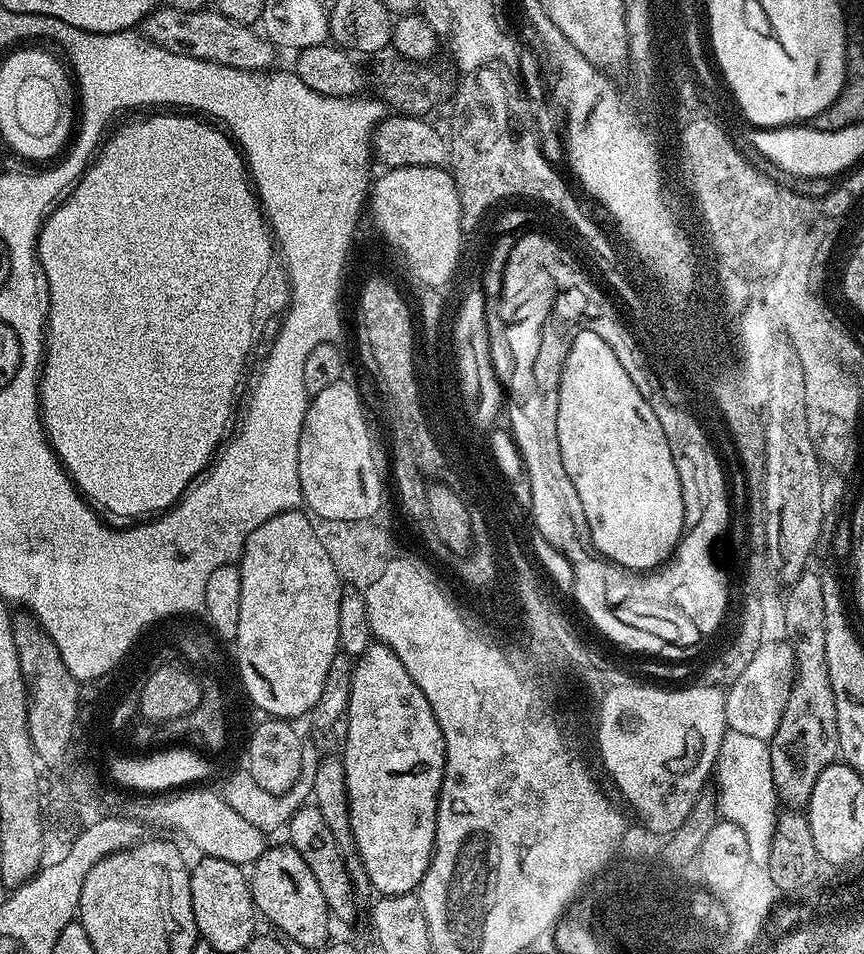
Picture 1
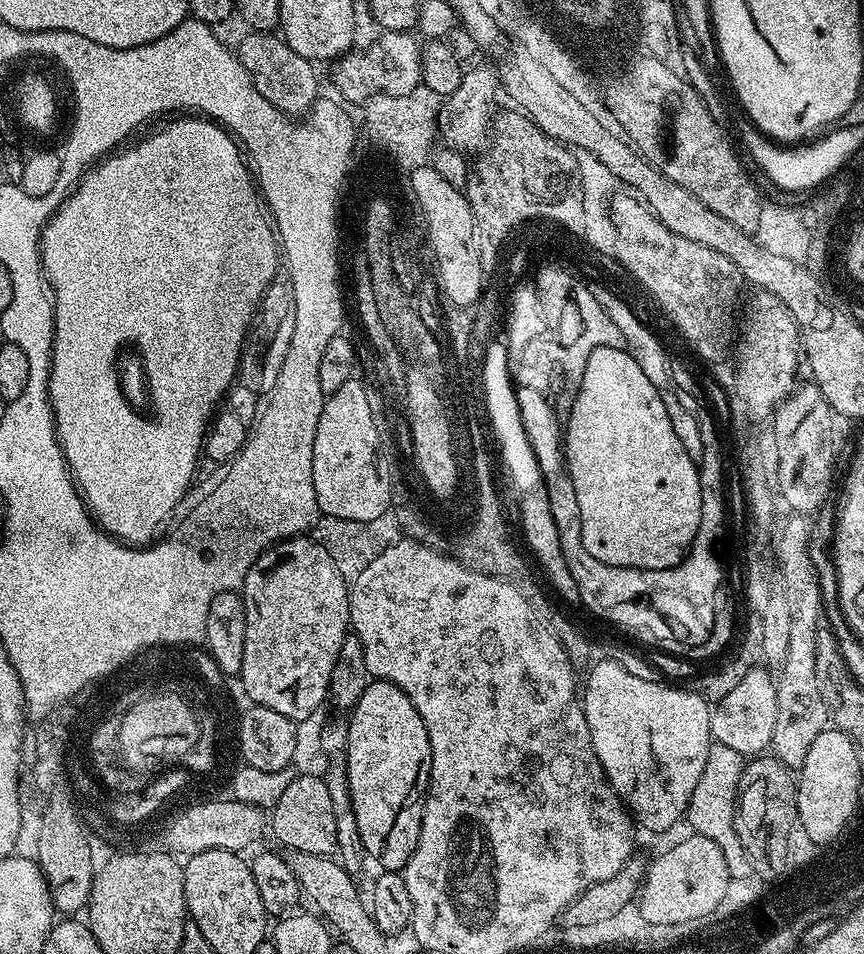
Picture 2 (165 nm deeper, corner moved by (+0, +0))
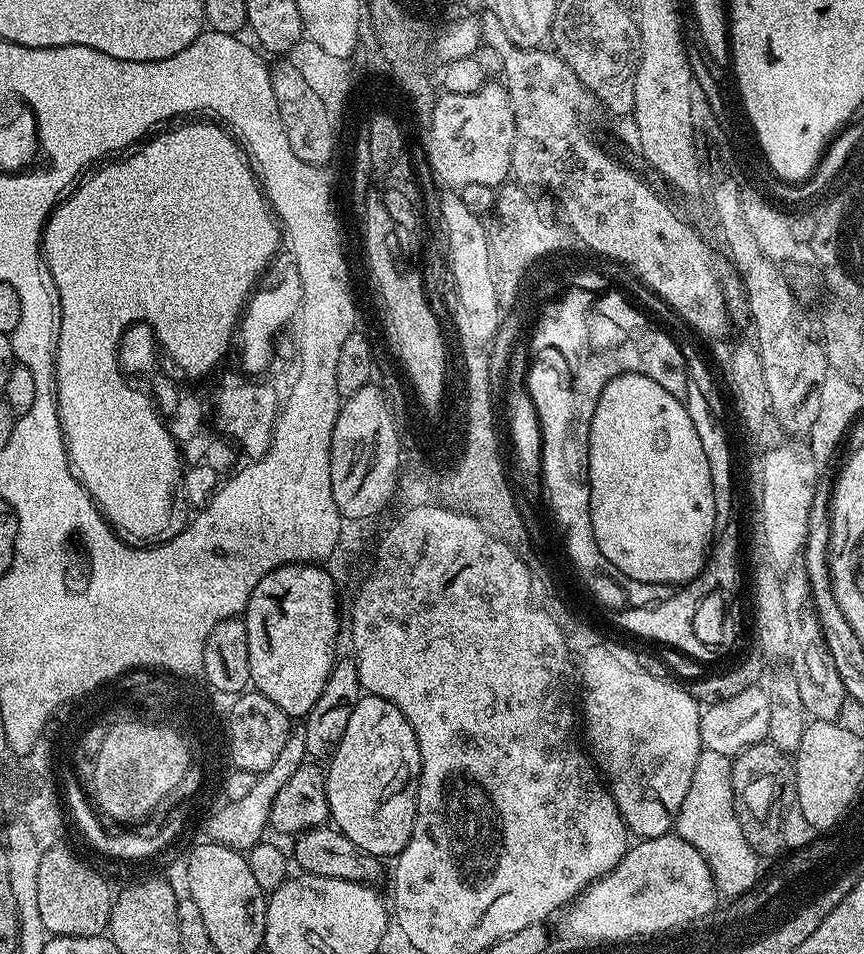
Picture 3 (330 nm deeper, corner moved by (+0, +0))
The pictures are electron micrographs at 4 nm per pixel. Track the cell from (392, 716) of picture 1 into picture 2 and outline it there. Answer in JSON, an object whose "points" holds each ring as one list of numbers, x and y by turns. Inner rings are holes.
{"points":[[373,679,369,683,368,689,362,694,362,698,358,698,358,702,350,709,350,719,348,723,348,776,350,798,353,800,354,817,357,818,358,834,361,835,363,851,372,855,381,865,381,869,389,872,400,872,408,865,410,854,414,854,414,846,418,846,418,834,422,826,422,810,424,809,424,796,428,793,428,779,430,778,430,766,432,765,432,755,430,754,430,738,426,734,426,726,422,722,422,718,418,714,418,710,414,710,414,702,410,702,410,698,406,693,397,686,390,683,389,680]]}

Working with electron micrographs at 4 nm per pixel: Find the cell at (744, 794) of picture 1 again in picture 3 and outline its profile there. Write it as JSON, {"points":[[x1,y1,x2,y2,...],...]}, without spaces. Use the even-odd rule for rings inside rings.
{"points":[[709,748,701,751,698,766,694,766,694,778,690,781,690,791,682,801,682,810,678,810,676,815,674,832,686,842,690,842,690,846,694,846,694,850,698,850,702,858,706,858,710,870,716,872,718,887,751,892,752,885,757,883,752,869,758,857,740,834,728,836,722,830,722,822,732,818,732,816,726,816,726,814,732,814,732,792,726,791,726,774,729,770,729,757,720,756,718,750]]}

